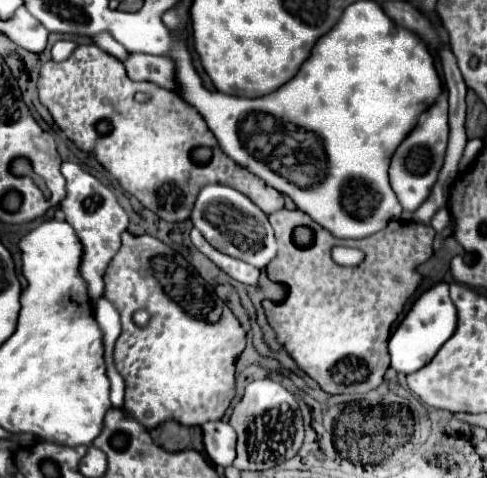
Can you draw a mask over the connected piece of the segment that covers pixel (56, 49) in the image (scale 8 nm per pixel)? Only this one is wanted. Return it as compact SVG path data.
M58 41L58 43L52 47L52 59L54 59L54 61L64 61L64 59L68 59L76 47L78 47L78 43L74 43L74 41Z

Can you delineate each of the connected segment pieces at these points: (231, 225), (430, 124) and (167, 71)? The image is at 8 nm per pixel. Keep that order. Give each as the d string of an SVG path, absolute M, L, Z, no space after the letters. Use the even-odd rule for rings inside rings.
M206 185L196 199L190 219L214 249L250 263L256 269L266 269L278 253L278 243L268 217L244 193L228 185ZM258 219L262 219L262 223Z
M444 89L442 99L420 119L420 123L414 127L414 131L402 141L402 145L396 149L390 165L390 185L404 207L404 211L416 211L430 195L438 173L444 165L446 155L446 143L448 143L448 95Z
M128 53L124 61L126 73L132 81L152 81L164 89L176 89L176 73L174 63L164 56L154 56L142 53Z

